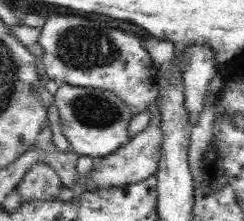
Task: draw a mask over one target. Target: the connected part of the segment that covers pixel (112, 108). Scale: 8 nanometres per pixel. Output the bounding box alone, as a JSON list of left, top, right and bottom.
[54,82,131,158]

